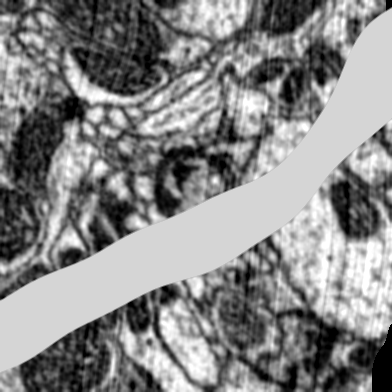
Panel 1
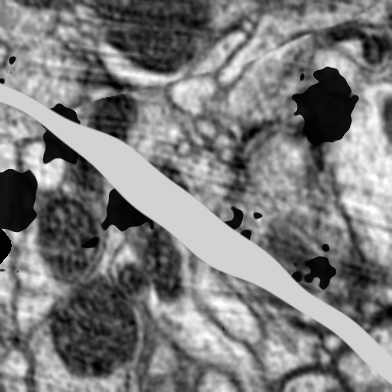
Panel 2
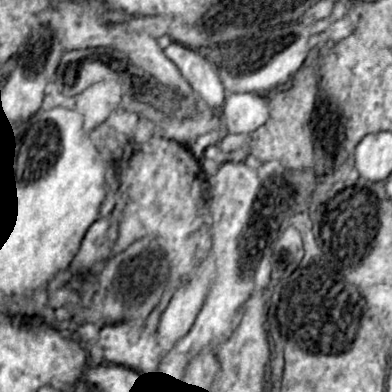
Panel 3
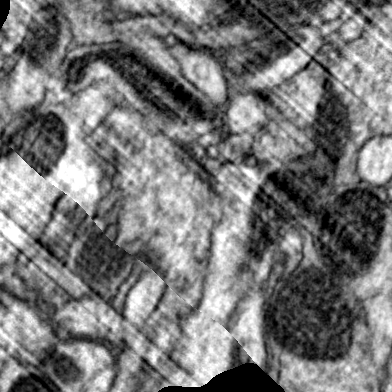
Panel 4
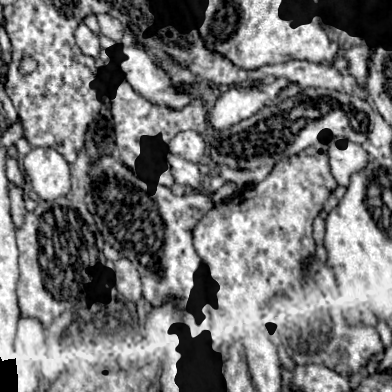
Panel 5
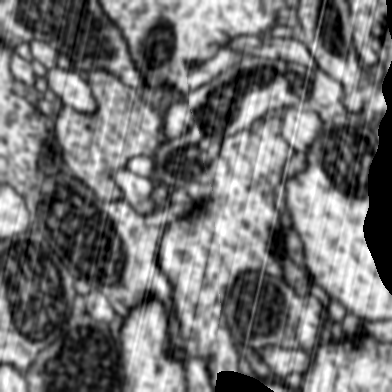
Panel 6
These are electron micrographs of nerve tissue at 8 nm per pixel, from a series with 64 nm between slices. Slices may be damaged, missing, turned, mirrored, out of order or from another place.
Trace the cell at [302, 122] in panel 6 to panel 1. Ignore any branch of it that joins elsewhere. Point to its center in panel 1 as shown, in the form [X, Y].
[249, 109]

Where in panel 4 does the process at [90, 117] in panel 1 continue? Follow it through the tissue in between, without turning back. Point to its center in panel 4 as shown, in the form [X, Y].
[244, 114]

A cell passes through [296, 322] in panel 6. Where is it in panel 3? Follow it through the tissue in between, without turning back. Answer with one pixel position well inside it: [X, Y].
[129, 288]

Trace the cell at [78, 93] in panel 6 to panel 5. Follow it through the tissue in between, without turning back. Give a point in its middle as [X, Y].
[142, 73]

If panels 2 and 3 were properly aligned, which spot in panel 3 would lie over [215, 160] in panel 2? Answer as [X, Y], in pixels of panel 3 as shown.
[221, 173]

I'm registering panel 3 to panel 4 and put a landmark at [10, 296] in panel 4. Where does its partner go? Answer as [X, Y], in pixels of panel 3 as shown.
[41, 327]

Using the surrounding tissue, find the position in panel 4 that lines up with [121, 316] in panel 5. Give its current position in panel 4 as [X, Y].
[291, 291]

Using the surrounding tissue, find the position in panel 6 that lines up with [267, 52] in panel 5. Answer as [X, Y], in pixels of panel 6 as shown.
[202, 28]

